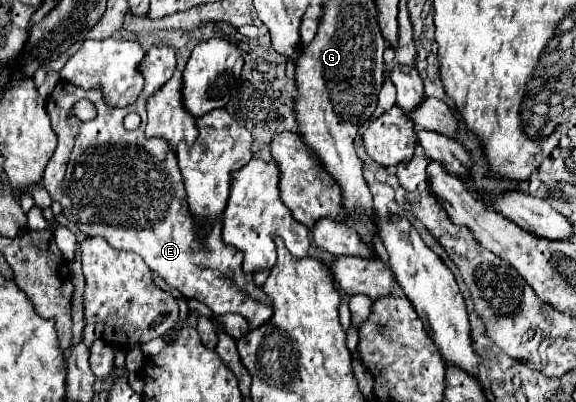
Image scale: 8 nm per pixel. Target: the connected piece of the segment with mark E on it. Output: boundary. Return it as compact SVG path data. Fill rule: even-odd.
M152 46L142 62L146 86L138 102L126 108L108 106L98 88L82 90L80 86L60 80L46 102L52 130L58 136L58 148L44 170L42 186L48 190L52 200L62 204L62 214L86 236L102 236L116 250L136 252L150 270L158 272L186 298L196 298L216 316L228 312L240 314L250 322L250 328L256 328L272 314L270 298L266 298L262 290L258 294L258 288L254 288L246 274L242 286L242 254L232 246L222 246L222 238L218 238L218 222L206 238L198 238L196 222L186 206L186 192L176 154L170 154L164 142L144 136L146 102L172 78L174 70L174 50ZM78 98L88 98L98 106L94 120L82 122L70 114ZM128 112L138 112L142 116L142 126L134 132L128 132L122 126Z

